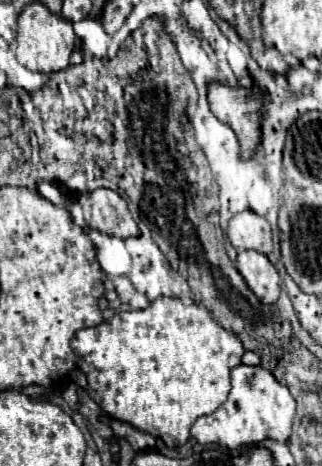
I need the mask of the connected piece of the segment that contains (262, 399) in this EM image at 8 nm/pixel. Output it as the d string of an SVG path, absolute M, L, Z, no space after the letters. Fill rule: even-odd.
M236 366L230 372L232 390L228 400L212 414L200 416L192 424L192 436L200 444L220 444L226 448L238 448L248 444L258 444L264 438L274 438L278 442L286 442L292 432L292 418L296 410L296 402L288 388L280 384L270 370L262 366Z

